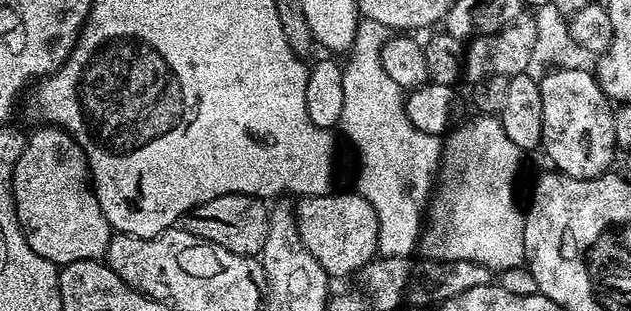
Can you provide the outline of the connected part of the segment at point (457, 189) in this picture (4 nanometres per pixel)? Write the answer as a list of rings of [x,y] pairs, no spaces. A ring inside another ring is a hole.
[[[361,19],[357,22],[357,34],[353,40],[353,48],[348,50],[347,56],[343,61],[343,115],[341,116],[341,123],[339,126],[340,132],[345,132],[345,137],[347,140],[353,144],[353,149],[357,152],[357,157],[361,160],[361,174],[357,177],[357,185],[355,185],[356,192],[363,195],[363,199],[367,199],[367,203],[371,203],[371,207],[375,207],[375,215],[379,219],[379,243],[377,244],[378,250],[384,256],[387,257],[412,257],[416,255],[417,257],[432,257],[434,261],[450,261],[451,259],[471,259],[471,263],[483,263],[485,267],[494,271],[500,271],[506,269],[507,267],[519,267],[525,264],[525,240],[523,239],[523,231],[525,230],[525,214],[523,212],[522,206],[517,206],[517,193],[513,190],[513,184],[517,181],[517,172],[521,169],[521,157],[523,157],[523,151],[519,147],[515,147],[515,143],[511,143],[511,138],[507,136],[507,131],[503,131],[503,123],[501,122],[500,116],[497,115],[477,115],[474,116],[474,121],[469,121],[461,130],[458,131],[457,137],[453,137],[449,142],[444,145],[441,142],[442,138],[435,133],[424,133],[419,131],[411,123],[411,119],[407,115],[405,110],[405,99],[406,94],[399,87],[399,83],[395,83],[395,79],[391,79],[391,75],[387,75],[387,71],[383,69],[383,63],[381,62],[381,52],[383,51],[383,43],[386,39],[391,36],[390,30],[386,28],[383,23],[375,23],[374,21],[368,19]]]

